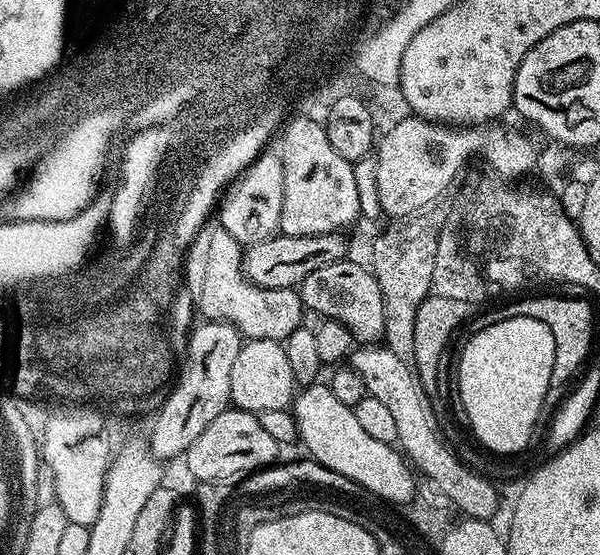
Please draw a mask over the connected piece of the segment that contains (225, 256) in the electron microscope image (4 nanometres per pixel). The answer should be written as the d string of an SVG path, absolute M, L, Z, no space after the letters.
M200 224L187 246L185 287L192 292L198 312L204 313L206 320L228 321L252 341L283 341L304 324L303 298L295 289L262 289L255 285L243 271L243 254L239 240L229 235L223 225Z

